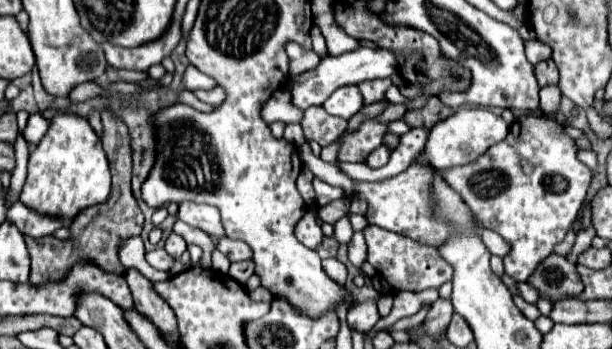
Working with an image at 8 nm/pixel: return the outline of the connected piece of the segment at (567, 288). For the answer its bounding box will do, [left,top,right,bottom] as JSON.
[528,253,584,303]

